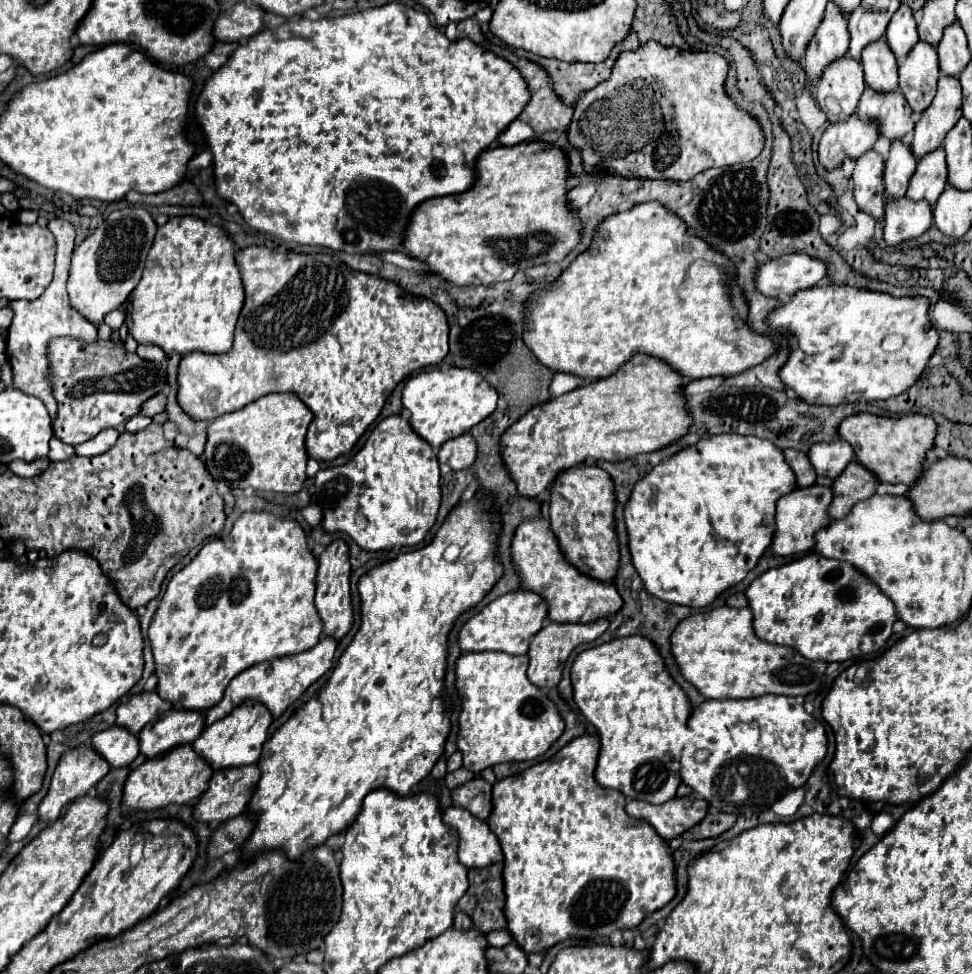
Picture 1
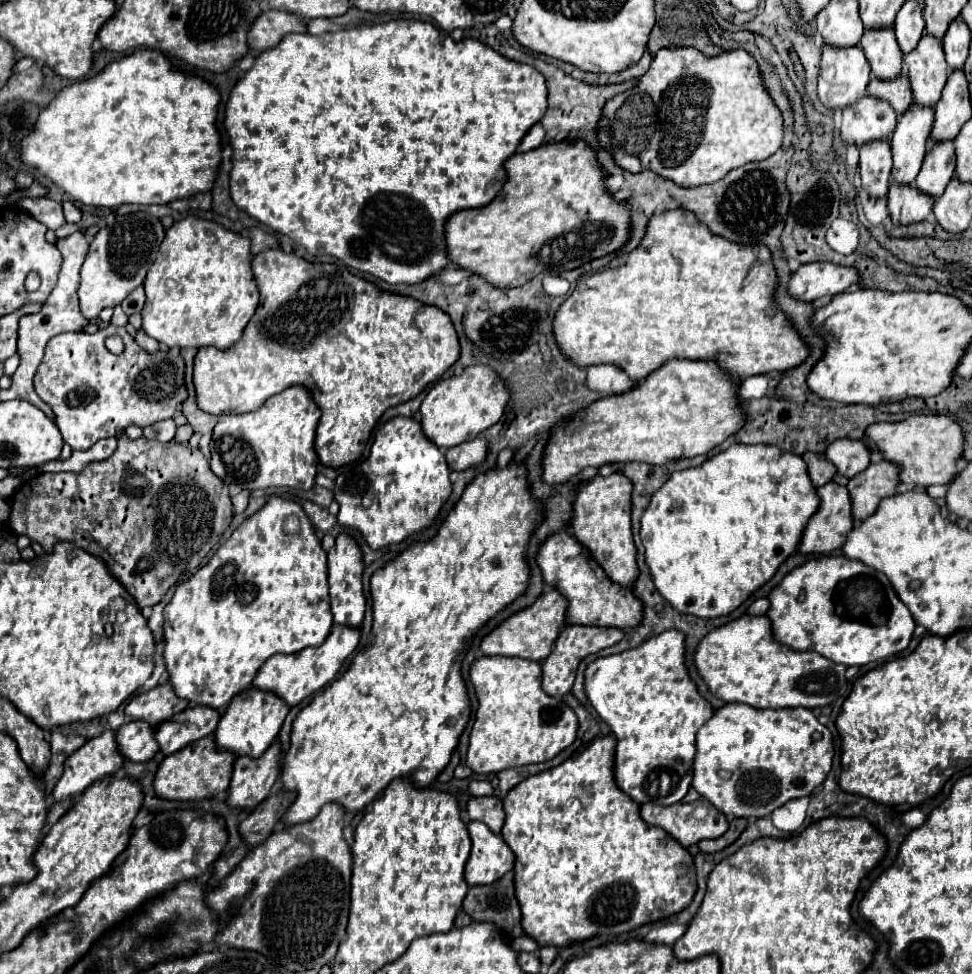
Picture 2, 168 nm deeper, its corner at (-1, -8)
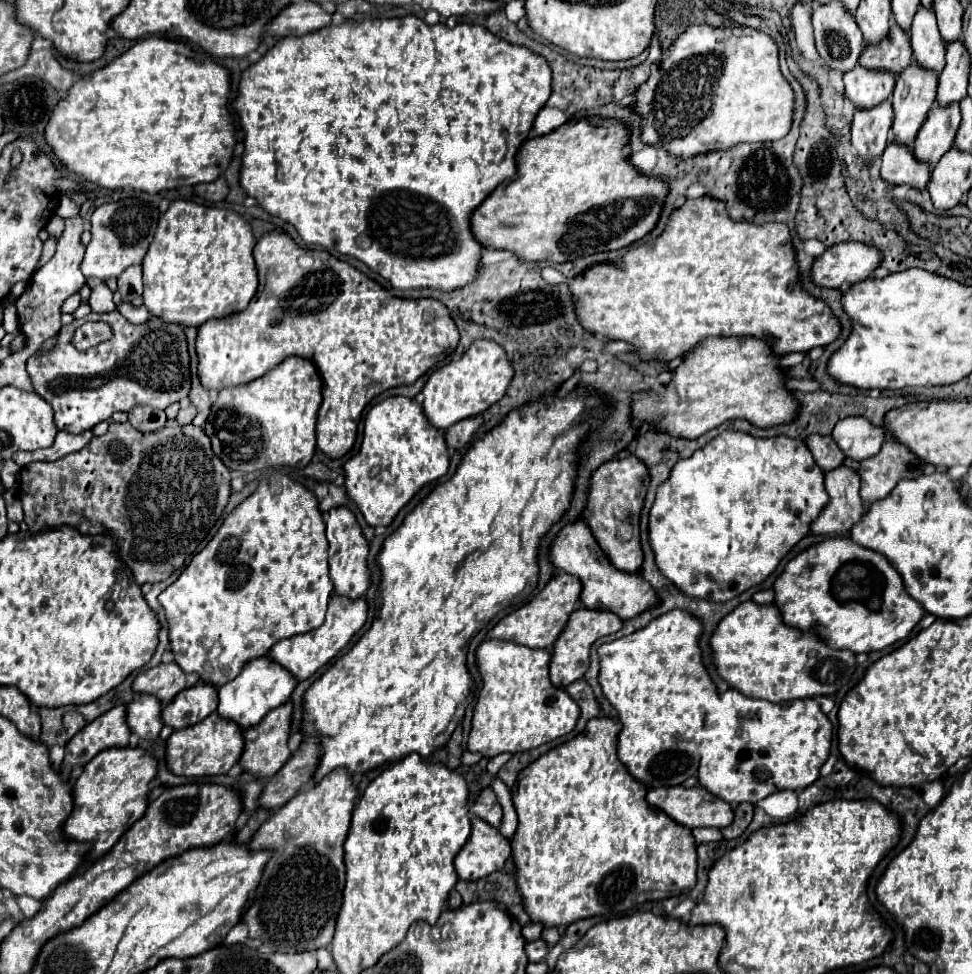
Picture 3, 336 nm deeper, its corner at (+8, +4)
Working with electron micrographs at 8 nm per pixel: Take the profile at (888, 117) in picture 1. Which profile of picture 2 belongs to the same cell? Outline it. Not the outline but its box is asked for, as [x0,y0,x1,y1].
[867,76,913,116]

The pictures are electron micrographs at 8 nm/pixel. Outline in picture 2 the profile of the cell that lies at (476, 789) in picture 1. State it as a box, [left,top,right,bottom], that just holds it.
[467,796,505,834]

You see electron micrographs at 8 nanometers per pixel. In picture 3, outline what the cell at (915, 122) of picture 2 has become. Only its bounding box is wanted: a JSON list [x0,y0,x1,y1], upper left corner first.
[894,64,938,144]

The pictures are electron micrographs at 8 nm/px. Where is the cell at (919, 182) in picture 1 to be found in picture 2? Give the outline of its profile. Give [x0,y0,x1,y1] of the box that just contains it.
[915,140,955,198]

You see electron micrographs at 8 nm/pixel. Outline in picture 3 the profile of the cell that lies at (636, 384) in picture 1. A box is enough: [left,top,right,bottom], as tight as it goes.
[634,338,800,438]

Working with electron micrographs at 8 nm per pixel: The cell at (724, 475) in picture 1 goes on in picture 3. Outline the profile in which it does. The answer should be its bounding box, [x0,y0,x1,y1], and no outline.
[650,430,828,602]

